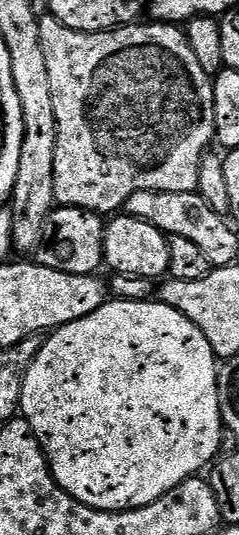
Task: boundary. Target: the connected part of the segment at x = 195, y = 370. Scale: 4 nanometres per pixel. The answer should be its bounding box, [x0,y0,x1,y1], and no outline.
[19,299,223,513]

